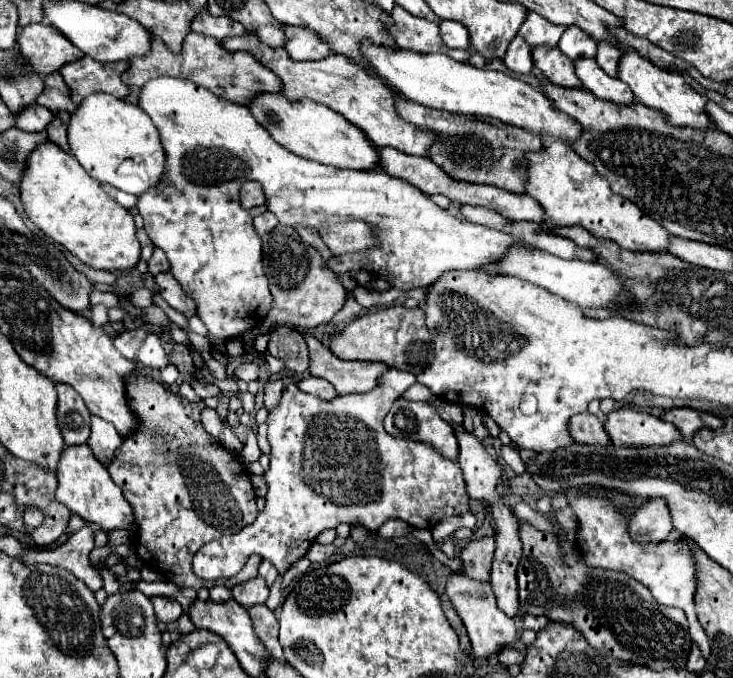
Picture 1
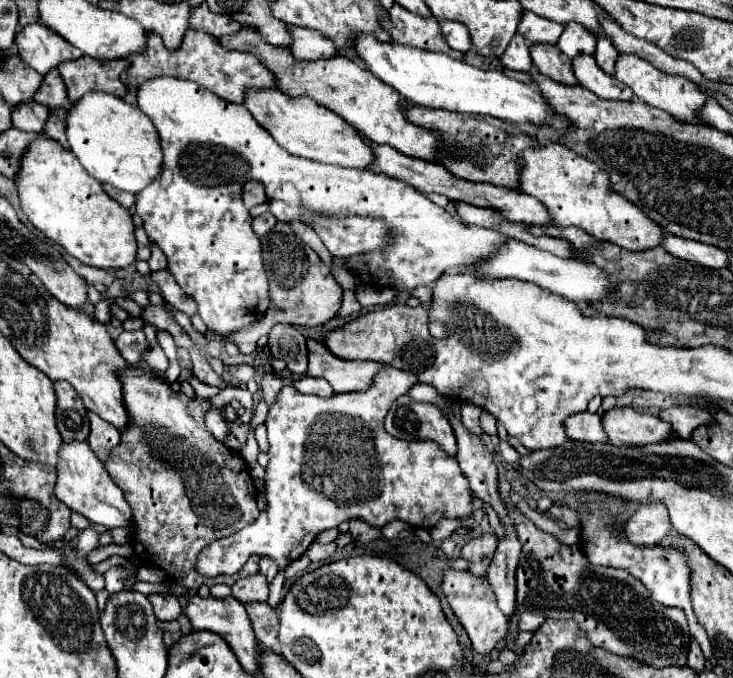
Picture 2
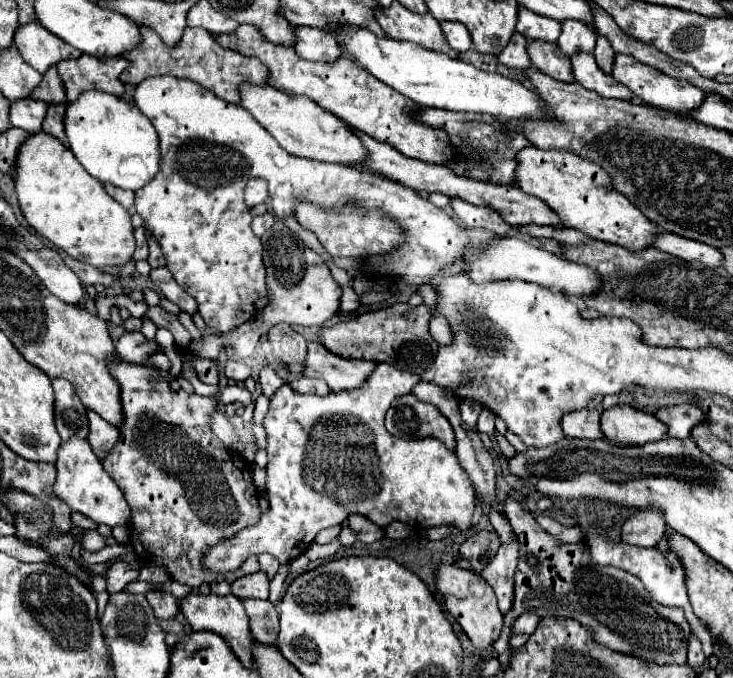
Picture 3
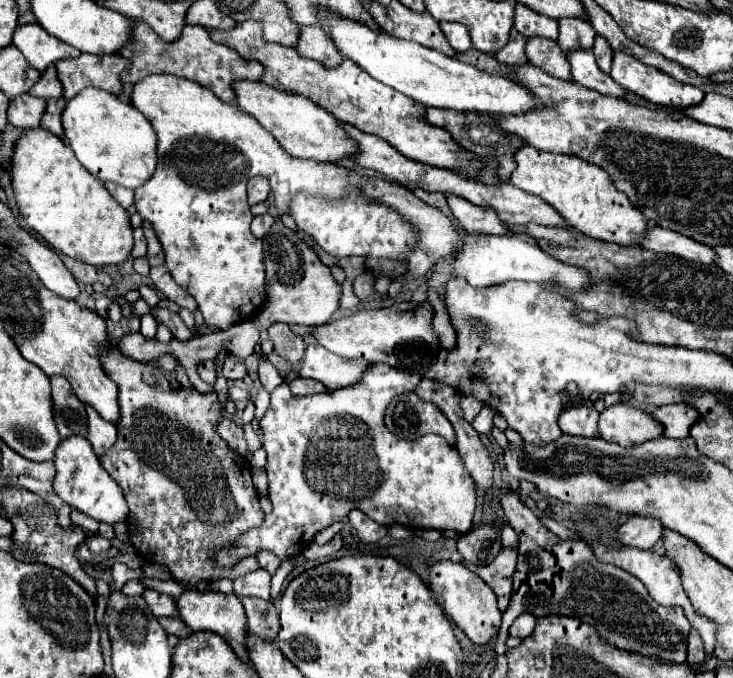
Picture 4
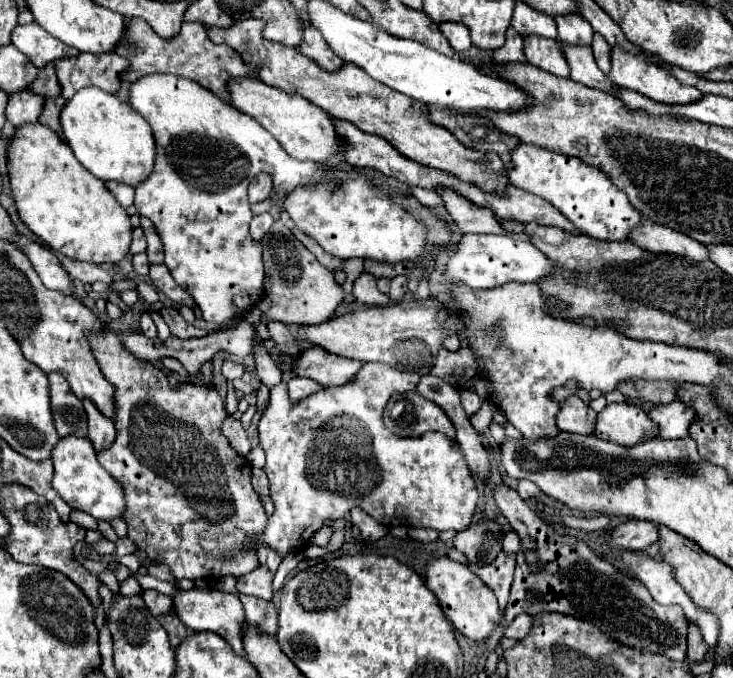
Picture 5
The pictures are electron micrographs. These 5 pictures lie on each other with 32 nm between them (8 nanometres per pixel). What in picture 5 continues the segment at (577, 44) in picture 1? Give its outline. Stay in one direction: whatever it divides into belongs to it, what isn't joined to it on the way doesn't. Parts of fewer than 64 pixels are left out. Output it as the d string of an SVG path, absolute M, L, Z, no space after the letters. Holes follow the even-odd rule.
M568 14L568 16L554 16L558 26L558 40L564 44L592 44L592 26L580 16L580 14Z

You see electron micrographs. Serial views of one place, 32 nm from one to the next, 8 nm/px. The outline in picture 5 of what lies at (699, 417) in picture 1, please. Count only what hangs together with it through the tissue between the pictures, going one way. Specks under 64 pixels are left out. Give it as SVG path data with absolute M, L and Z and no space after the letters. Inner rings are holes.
M674 400L670 404L654 406L648 416L658 426L658 438L684 438L688 436L688 426L694 420L694 410Z

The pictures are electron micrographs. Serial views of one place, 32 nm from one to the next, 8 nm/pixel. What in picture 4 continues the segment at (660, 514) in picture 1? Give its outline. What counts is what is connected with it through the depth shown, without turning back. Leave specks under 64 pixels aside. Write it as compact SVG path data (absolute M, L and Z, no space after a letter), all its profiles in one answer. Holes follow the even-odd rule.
M630 516L628 522L624 522L616 532L616 542L620 546L632 546L640 550L652 548L662 536L660 520L656 518L642 518L642 516Z

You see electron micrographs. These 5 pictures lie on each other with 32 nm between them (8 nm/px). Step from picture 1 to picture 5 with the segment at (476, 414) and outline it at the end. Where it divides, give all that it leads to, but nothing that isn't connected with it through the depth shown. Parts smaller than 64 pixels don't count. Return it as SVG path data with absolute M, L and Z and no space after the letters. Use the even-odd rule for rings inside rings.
M460 388L460 390L462 390L462 406L464 406L466 414L472 416L482 406L482 398L478 396L478 392L474 388Z

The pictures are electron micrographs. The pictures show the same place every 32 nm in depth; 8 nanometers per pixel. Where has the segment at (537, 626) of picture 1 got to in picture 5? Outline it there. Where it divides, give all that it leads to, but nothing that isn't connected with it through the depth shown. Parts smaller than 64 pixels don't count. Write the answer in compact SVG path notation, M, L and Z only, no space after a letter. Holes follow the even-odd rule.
M525 613L520 614L510 624L508 624L508 626L506 626L504 636L506 636L506 638L520 640L522 636L528 634L530 626L532 626L532 616Z

